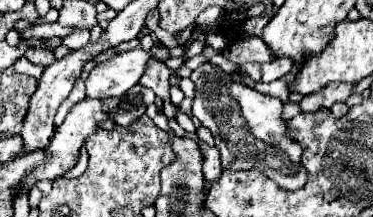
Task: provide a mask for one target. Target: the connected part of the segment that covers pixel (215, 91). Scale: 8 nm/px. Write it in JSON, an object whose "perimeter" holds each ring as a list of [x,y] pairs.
{"perimeter":[[[209,62],[193,70],[191,80],[199,92],[199,96],[193,100],[193,116],[213,132],[223,168],[255,168],[285,190],[299,190],[307,184],[307,170],[301,164],[303,148],[289,136],[287,120],[281,120],[281,100],[265,96],[249,86],[231,86],[233,80],[229,80],[227,74],[217,76],[217,66],[211,66]]]}

